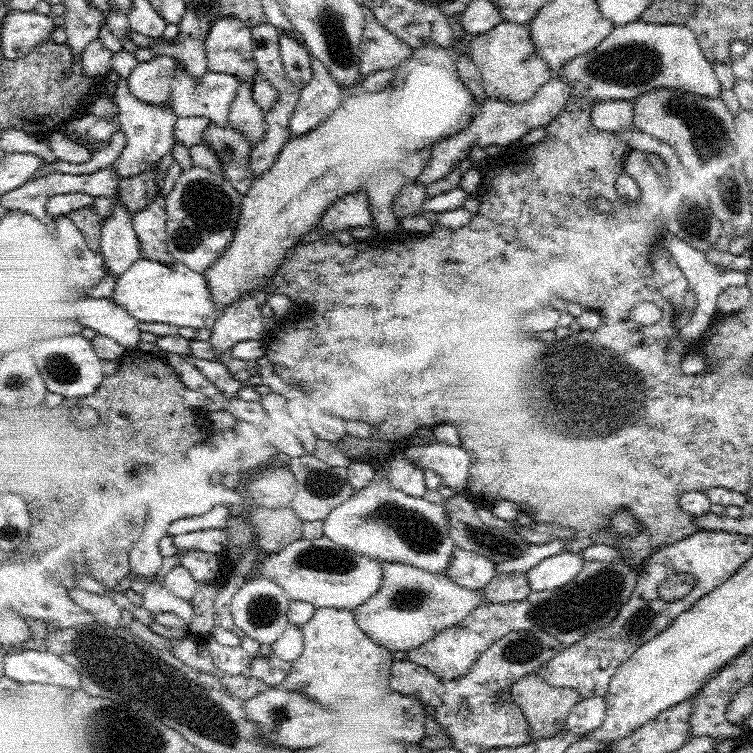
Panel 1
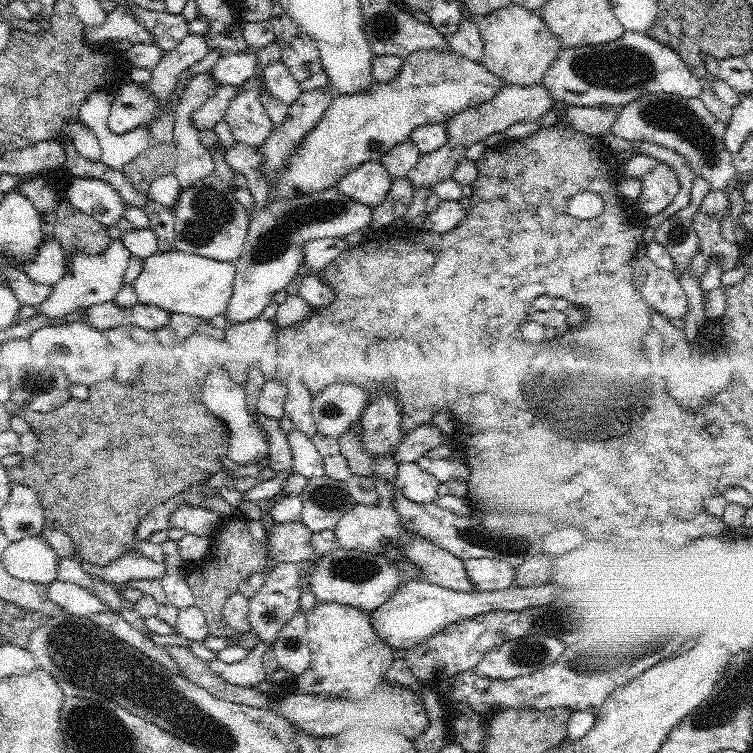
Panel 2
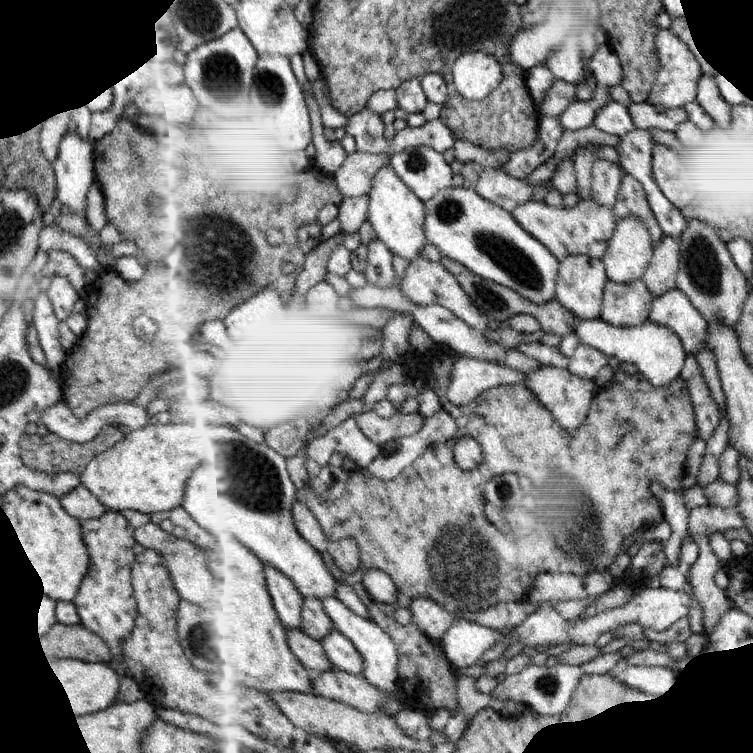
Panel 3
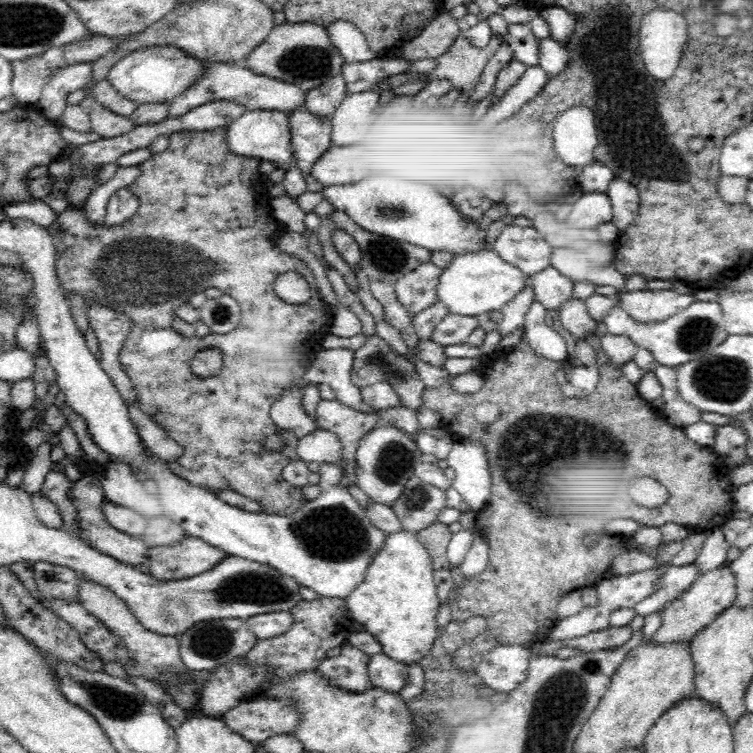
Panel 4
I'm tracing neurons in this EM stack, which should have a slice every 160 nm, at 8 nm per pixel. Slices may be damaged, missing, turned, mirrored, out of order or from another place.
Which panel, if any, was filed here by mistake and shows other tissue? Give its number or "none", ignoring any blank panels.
none

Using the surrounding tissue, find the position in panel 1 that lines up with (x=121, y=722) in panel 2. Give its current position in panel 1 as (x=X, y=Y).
(x=133, y=720)

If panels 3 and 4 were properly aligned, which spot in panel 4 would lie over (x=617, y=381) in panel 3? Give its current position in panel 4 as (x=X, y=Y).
(x=262, y=181)

